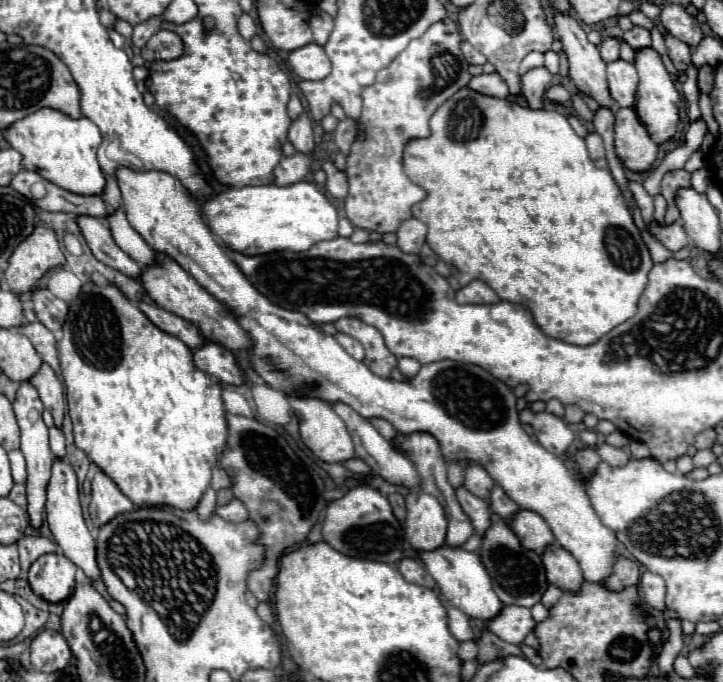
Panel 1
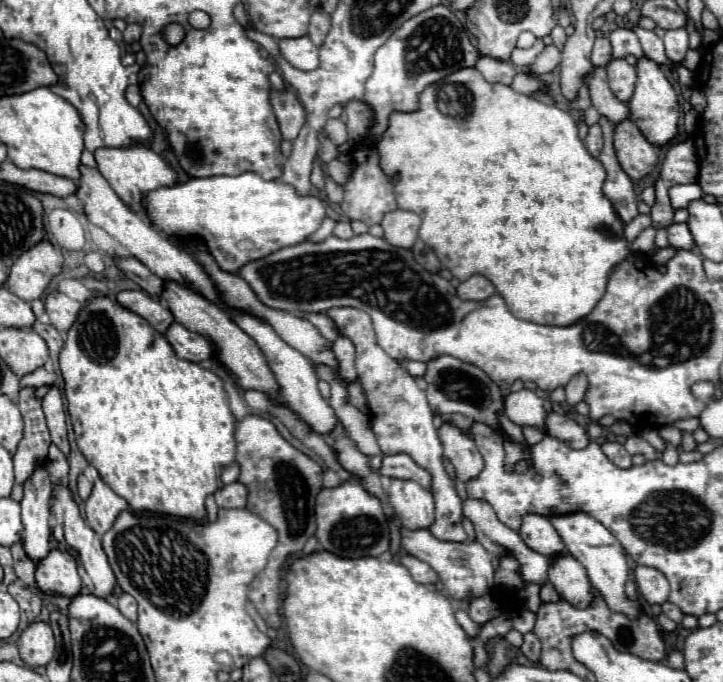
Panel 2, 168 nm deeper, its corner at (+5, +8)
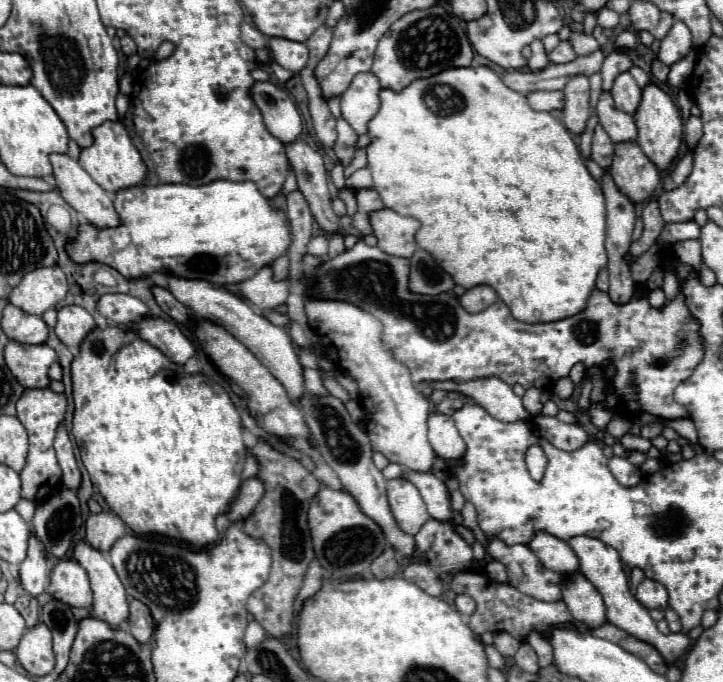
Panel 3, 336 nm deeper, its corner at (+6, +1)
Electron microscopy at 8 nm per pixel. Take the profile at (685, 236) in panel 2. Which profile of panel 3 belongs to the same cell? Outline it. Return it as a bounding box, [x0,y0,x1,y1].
[672,241,702,271]

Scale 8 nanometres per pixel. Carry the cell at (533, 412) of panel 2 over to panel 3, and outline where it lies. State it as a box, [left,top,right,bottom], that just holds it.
[430,379,532,423]

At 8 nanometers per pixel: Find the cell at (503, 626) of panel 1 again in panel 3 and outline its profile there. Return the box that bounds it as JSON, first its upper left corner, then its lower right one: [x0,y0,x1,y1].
[454,595,476,615]

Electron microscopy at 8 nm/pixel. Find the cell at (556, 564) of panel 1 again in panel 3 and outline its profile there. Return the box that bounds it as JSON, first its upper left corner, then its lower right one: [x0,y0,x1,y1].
[562,573,606,629]

